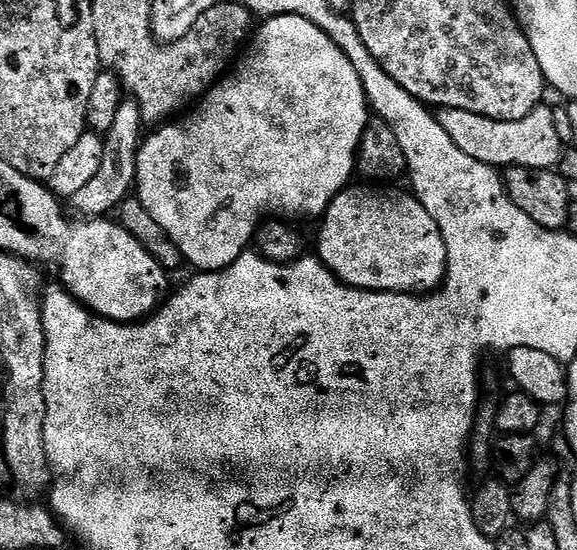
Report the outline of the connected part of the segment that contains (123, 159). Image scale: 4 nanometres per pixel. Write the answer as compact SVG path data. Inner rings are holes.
M125 100L117 108L117 117L113 119L113 128L105 131L103 138L103 159L97 176L89 180L89 185L81 188L77 196L69 200L69 206L76 215L84 219L102 219L112 212L118 211L120 204L129 197L136 185L137 156L145 137L145 123L141 116L141 108L134 100Z

